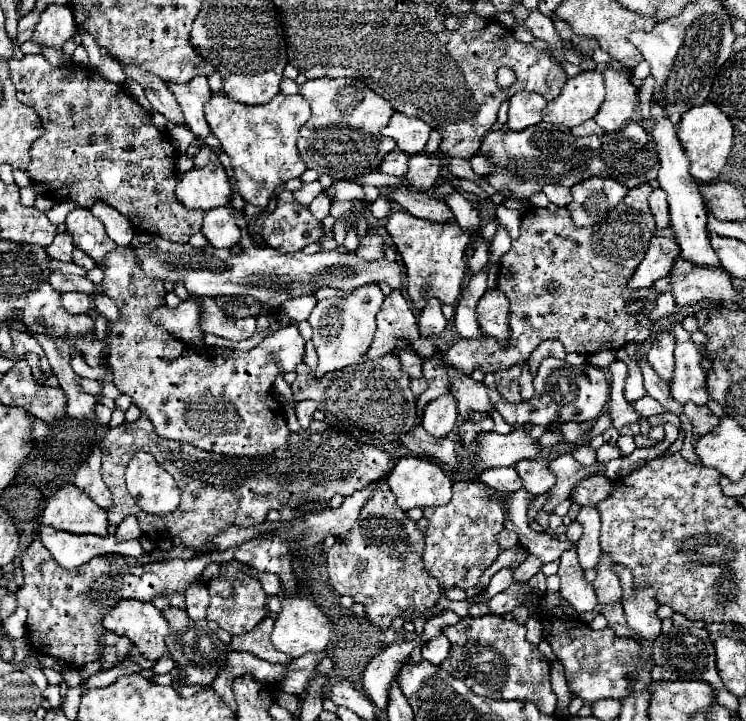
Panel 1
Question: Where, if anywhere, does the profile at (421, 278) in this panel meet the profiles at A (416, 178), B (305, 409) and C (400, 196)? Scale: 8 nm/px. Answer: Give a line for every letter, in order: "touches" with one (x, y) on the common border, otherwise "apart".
A: apart
B: apart
C: touches (427, 219)

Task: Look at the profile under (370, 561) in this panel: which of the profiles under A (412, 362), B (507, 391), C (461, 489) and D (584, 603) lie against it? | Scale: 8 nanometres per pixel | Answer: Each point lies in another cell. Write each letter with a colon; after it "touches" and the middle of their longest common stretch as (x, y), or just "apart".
A: apart
B: apart
C: touches (425, 565)
D: apart

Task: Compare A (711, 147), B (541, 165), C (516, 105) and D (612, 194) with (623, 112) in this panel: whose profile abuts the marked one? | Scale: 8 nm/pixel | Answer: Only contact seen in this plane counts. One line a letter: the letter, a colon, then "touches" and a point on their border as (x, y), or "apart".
A: apart
B: touches (619, 127)
C: apart
D: apart

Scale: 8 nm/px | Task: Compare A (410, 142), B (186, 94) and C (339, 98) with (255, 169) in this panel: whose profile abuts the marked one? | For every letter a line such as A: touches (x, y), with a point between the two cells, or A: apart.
A: apart
B: touches (204, 114)
C: touches (301, 127)

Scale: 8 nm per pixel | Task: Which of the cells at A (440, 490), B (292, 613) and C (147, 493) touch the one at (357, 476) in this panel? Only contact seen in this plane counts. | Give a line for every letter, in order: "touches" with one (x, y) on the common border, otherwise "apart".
A: touches (391, 469)
B: apart
C: touches (165, 470)

